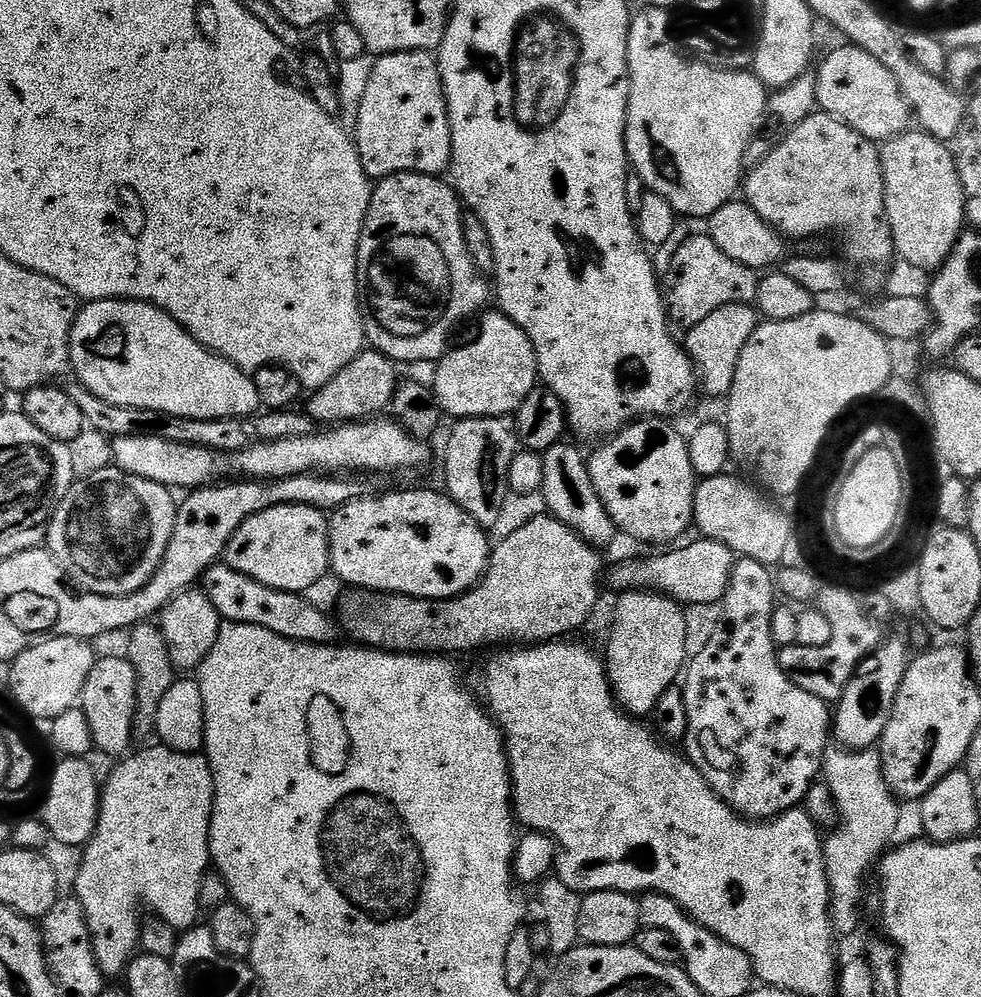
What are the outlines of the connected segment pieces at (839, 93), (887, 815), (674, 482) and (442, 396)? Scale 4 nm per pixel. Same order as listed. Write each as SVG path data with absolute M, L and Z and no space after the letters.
M843 47L834 49L821 62L820 72L815 73L818 86L817 105L828 115L848 124L867 140L887 142L893 136L899 136L909 127L910 109L894 74L890 74L890 70L886 70L886 66L878 62L878 58L870 58L866 50Z
M829 747L824 754L822 776L832 792L838 817L829 831L833 832L823 841L828 916L837 933L852 932L860 912L860 899L864 896L864 879L893 843L892 835L900 824L902 804L884 787L879 751L849 752L847 748Z
M640 418L615 433L593 456L587 457L588 473L598 490L602 506L610 514L617 529L644 544L668 546L694 524L694 494L698 477L692 468L687 439L664 418Z
M499 310L485 311L479 320L480 333L477 334L476 340L462 345L461 348L453 347L441 356L435 365L436 377L430 380L430 387L437 404L440 405L441 413L448 415L449 412L452 418L512 416L522 406L522 402L526 402L528 395L538 387L536 351L530 338L526 338L526 330L519 328L510 317Z

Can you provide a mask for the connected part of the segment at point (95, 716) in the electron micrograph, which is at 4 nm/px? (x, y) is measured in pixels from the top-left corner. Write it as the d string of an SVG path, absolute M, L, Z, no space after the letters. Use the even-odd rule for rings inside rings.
M123 655L97 659L94 670L90 670L90 678L86 678L79 707L86 714L86 722L90 722L90 734L97 753L116 757L127 753L133 747L132 723L136 713L136 675L132 663Z

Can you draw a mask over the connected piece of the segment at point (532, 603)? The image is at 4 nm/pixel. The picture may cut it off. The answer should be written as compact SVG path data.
M551 514L536 516L516 528L500 545L491 549L488 568L480 583L461 591L452 600L423 600L413 596L393 596L391 592L348 590L344 596L342 628L360 646L381 652L405 654L452 654L472 652L475 648L496 646L531 646L556 642L567 632L576 632L592 616L602 588L601 553Z

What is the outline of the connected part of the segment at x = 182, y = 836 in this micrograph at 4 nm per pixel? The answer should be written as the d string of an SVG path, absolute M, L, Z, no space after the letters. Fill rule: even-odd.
M155 747L125 755L119 761L121 764L109 774L108 781L103 781L100 817L96 819L96 829L83 849L84 857L76 872L74 895L86 914L86 926L90 926L100 971L108 978L123 977L137 951L142 923L140 904L145 904L152 911L149 913L177 930L197 927L199 920L196 919L202 916L198 890L202 890L202 878L210 870L208 843L214 806L212 768L203 754Z

